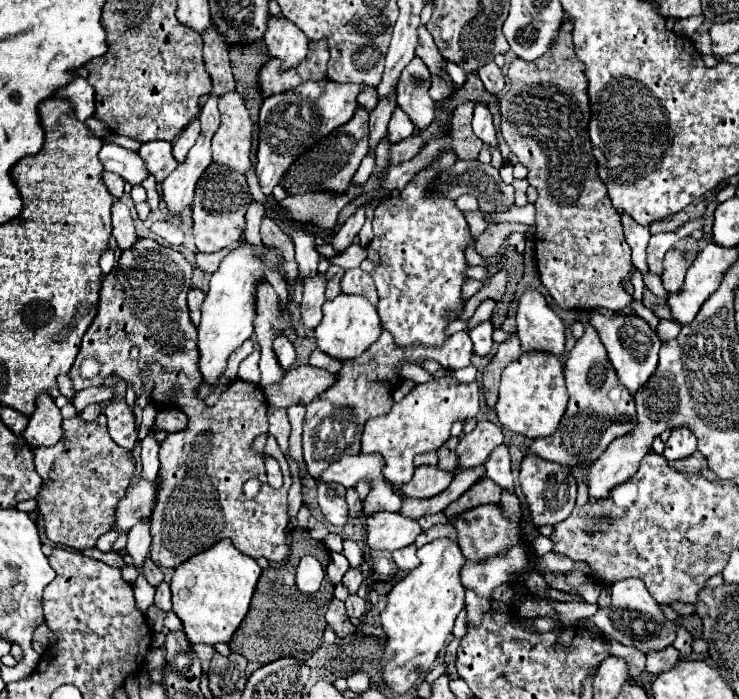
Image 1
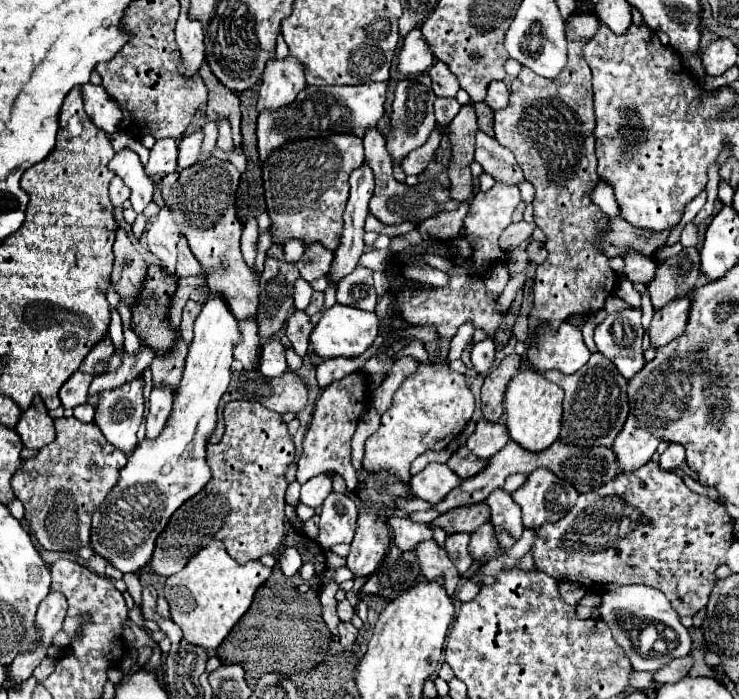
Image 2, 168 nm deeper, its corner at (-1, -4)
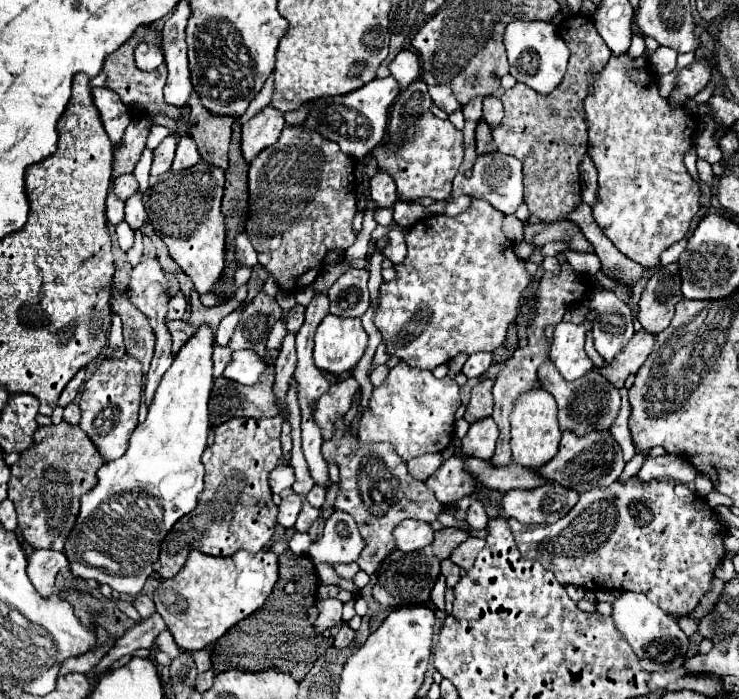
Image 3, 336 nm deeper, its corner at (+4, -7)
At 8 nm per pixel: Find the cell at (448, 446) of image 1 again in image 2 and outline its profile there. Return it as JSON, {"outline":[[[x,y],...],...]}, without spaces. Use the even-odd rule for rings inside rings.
{"outline":[[[460,446],[452,456],[450,460],[446,462],[448,468],[452,472],[456,472],[460,478],[468,478],[468,476],[474,476],[478,474],[484,466],[486,466],[486,460],[478,460],[472,452],[468,452],[466,446]]]}

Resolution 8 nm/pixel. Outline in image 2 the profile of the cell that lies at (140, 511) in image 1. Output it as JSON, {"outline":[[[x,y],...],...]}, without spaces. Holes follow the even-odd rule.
{"outline":[[[210,294],[194,324],[194,340],[188,346],[186,366],[166,428],[154,442],[140,442],[128,456],[118,484],[92,520],[92,542],[96,554],[112,562],[120,572],[138,572],[150,562],[154,542],[170,516],[190,496],[198,494],[210,480],[206,464],[206,442],[216,426],[216,408],[230,384],[234,348],[242,340],[236,316],[222,294]]]}

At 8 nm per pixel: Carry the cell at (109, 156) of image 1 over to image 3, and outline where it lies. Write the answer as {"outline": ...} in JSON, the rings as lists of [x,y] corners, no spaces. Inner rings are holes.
{"outline":[[[141,193],[127,199],[127,203],[125,203],[125,221],[129,223],[129,227],[133,231],[143,229],[143,225],[147,223],[147,215],[145,215],[145,209],[143,209],[143,203],[141,203]]]}

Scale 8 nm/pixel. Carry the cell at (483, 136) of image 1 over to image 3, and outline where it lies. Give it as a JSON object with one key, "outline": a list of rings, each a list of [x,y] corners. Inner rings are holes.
{"outline":[[[489,153],[489,155],[479,155],[477,163],[473,167],[473,177],[471,179],[458,173],[453,181],[453,197],[459,195],[477,195],[485,201],[489,201],[497,211],[503,215],[513,215],[519,205],[523,203],[523,179],[521,179],[521,161],[513,159],[509,155],[501,153]]]}

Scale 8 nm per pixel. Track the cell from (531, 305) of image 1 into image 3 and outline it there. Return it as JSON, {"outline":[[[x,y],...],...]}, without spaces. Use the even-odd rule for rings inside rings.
{"outline":[[[559,323],[555,325],[553,345],[551,345],[551,361],[567,381],[575,381],[583,377],[589,369],[593,369],[591,359],[587,357],[585,345],[585,325],[575,323]]]}

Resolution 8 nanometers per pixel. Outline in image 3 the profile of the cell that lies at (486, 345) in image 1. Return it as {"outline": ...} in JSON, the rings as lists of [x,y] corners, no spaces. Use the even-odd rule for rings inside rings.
{"outline":[[[473,353],[473,355],[467,359],[467,363],[465,363],[465,367],[463,367],[463,373],[465,373],[465,377],[469,377],[469,379],[479,379],[479,377],[483,377],[483,373],[491,367],[491,363],[493,363],[491,353]]]}

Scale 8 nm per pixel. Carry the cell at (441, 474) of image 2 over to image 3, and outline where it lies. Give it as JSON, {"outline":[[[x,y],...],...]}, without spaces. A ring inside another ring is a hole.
{"outline":[[[461,457],[447,459],[425,483],[445,505],[453,505],[477,489],[477,479],[465,467]]]}

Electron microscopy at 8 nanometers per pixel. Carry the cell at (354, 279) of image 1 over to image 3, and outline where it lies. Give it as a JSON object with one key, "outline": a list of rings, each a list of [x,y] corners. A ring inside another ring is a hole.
{"outline":[[[367,269],[345,271],[329,289],[329,313],[337,317],[361,317],[369,309]]]}

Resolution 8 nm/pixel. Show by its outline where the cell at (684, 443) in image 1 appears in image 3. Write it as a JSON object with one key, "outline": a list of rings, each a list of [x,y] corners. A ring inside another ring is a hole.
{"outline":[[[663,455],[663,457],[647,457],[641,469],[637,471],[639,481],[647,483],[651,479],[665,479],[673,477],[681,483],[691,483],[695,479],[695,467],[685,459],[677,455]]]}

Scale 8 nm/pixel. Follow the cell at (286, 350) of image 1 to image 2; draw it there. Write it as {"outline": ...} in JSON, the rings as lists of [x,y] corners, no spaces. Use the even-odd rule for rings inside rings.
{"outline":[[[270,340],[262,346],[262,358],[260,358],[258,370],[268,378],[282,376],[288,370],[286,356],[284,356],[284,346],[282,346],[280,340]]]}

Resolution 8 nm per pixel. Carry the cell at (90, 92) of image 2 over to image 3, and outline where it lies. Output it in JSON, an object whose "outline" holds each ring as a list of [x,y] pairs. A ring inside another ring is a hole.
{"outline":[[[107,87],[93,89],[93,99],[95,99],[95,105],[97,105],[99,113],[101,113],[101,121],[103,121],[103,127],[107,131],[111,143],[119,143],[125,127],[131,121],[129,107],[125,107],[121,103],[119,95],[113,93]]]}

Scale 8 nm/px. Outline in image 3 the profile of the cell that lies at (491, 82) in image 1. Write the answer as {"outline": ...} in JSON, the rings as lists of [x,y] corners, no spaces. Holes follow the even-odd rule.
{"outline":[[[485,97],[483,101],[483,119],[491,125],[491,127],[497,127],[503,119],[503,103],[497,99],[497,97]]]}

